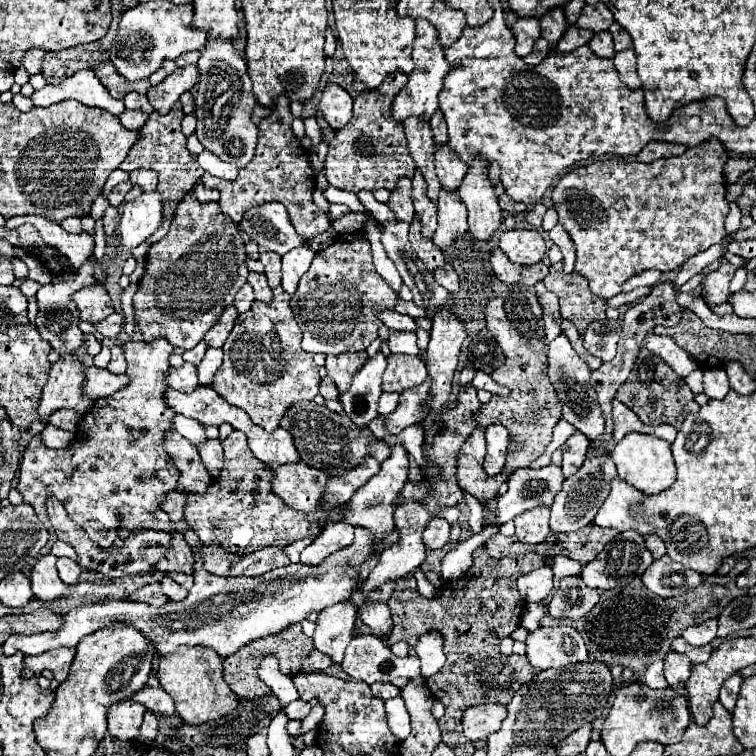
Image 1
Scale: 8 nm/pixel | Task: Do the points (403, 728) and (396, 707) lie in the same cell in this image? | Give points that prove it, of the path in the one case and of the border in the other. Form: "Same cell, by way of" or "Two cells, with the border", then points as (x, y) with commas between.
Same cell, by way of (398, 718)

